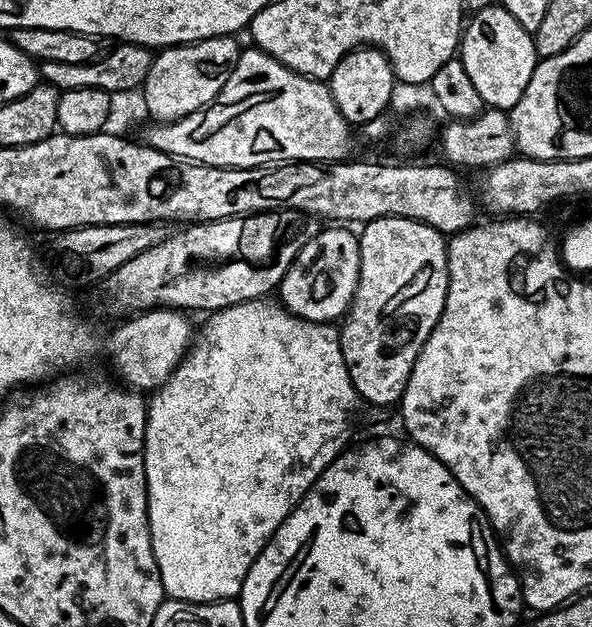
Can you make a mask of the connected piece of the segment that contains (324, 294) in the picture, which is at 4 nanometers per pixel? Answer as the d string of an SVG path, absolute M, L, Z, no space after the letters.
M321 230L292 262L278 288L279 302L287 311L315 323L332 323L347 312L358 285L360 241L355 234L348 232L351 230L340 230L344 231Z

